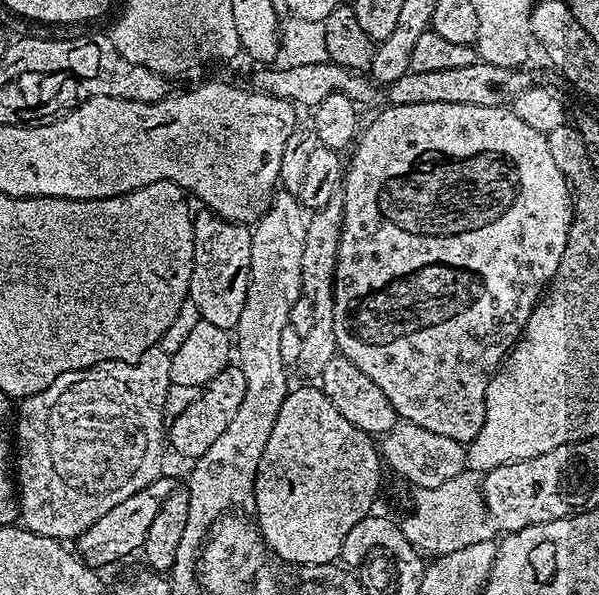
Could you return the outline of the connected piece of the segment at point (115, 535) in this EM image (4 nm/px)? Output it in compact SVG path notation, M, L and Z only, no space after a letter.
M160 476L155 481L154 489L148 488L129 496L129 500L121 500L117 508L109 508L109 512L105 512L105 516L101 516L97 524L93 524L84 534L79 535L77 554L87 566L100 568L99 566L107 566L118 558L129 557L134 550L135 553L142 551L145 536L149 536L149 528L157 517L160 501L169 497L177 488L177 482L167 477Z

